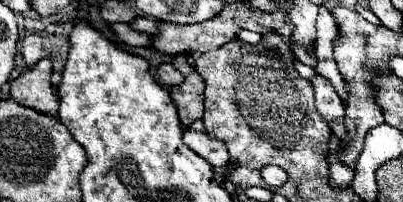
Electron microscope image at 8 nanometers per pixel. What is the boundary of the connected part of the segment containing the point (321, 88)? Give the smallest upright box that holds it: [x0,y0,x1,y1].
[310,75,346,139]

